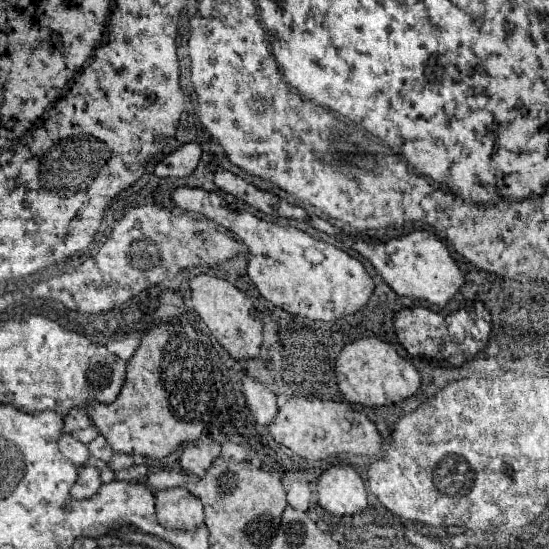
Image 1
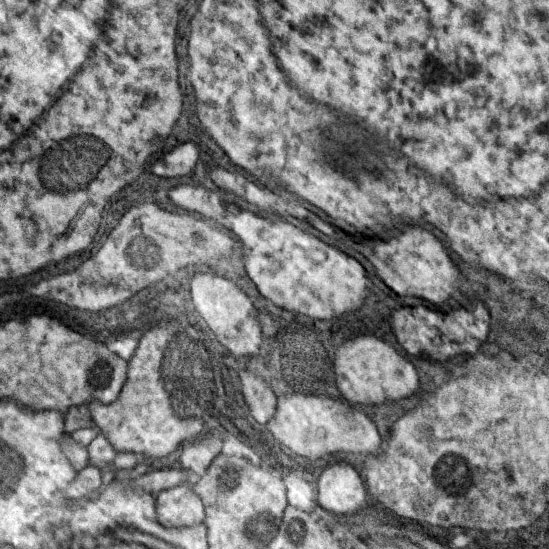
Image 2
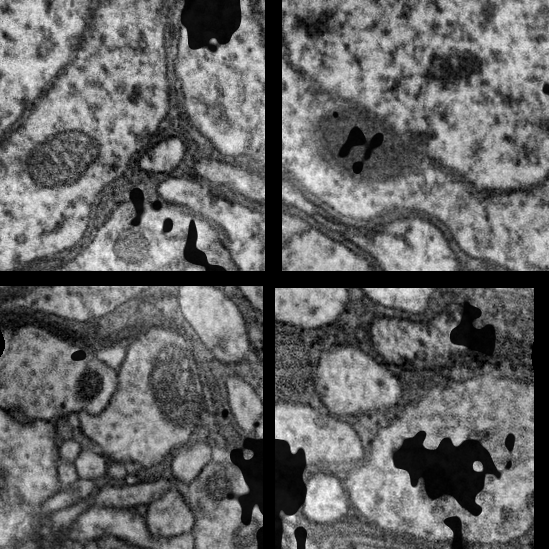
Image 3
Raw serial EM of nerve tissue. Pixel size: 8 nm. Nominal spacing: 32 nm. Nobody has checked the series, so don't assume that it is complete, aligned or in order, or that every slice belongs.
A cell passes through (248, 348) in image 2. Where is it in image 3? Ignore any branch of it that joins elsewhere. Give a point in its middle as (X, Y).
(220, 325)

